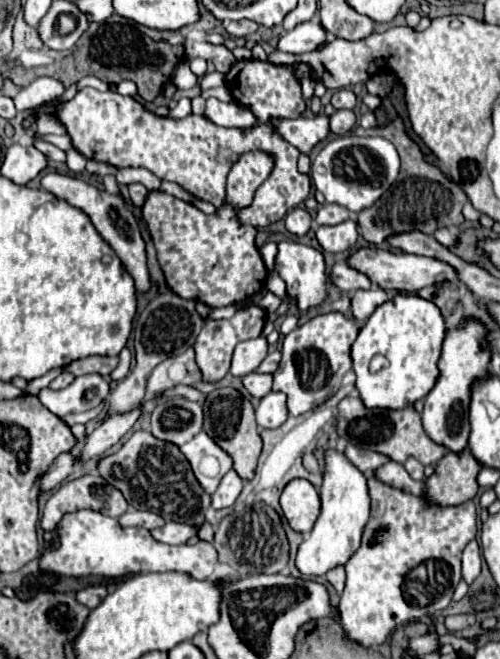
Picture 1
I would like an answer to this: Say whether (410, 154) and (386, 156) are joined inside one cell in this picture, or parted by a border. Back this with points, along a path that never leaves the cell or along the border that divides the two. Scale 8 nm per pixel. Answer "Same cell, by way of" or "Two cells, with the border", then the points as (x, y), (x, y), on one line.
Two cells, with the border (354, 215), (372, 207), (393, 186), (400, 173), (400, 157), (395, 146), (388, 139), (379, 136)

